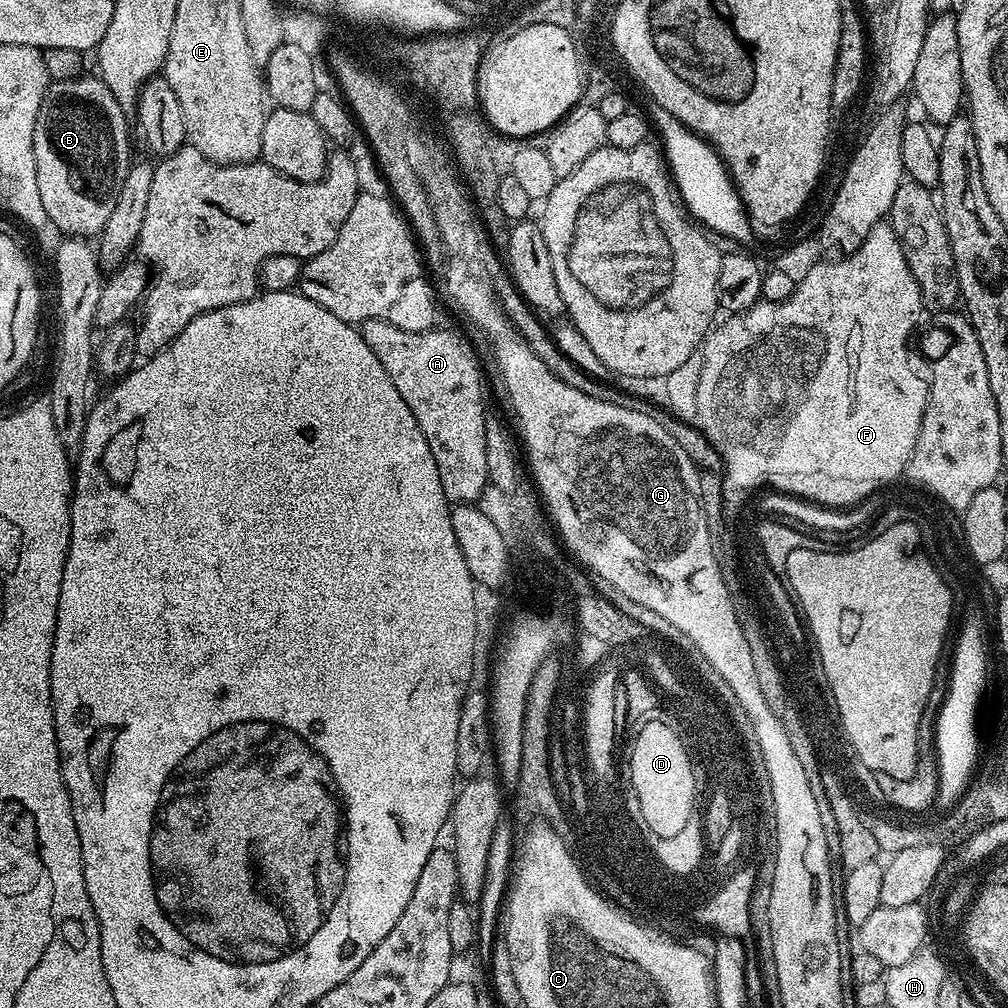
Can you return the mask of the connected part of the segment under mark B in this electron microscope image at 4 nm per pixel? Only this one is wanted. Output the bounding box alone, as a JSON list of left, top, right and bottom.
[34,74,129,238]

